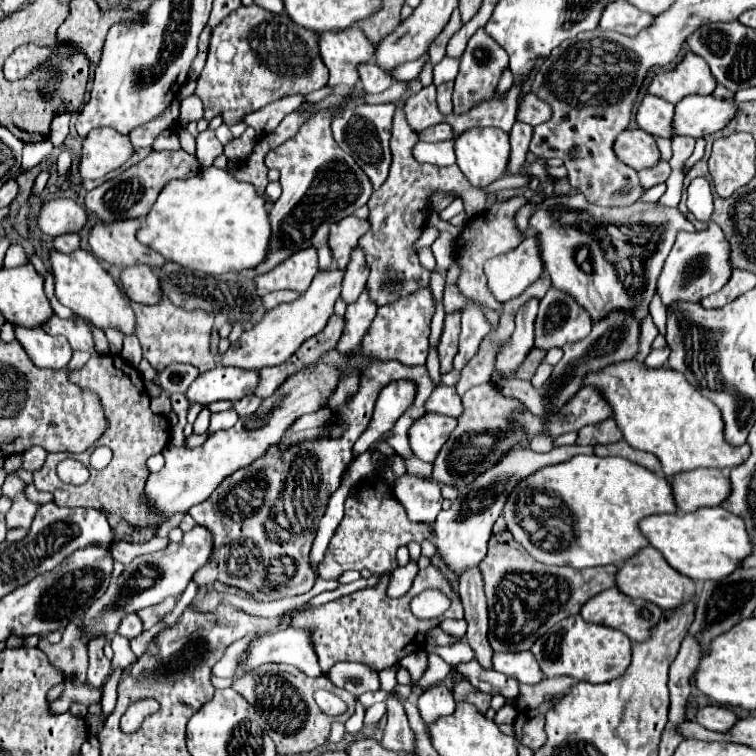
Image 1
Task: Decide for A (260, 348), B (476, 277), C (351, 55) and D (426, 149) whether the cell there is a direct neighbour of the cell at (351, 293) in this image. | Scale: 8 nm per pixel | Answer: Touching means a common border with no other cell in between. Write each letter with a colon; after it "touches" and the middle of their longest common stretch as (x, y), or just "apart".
A: touches (342, 283)
B: apart
C: apart
D: apart

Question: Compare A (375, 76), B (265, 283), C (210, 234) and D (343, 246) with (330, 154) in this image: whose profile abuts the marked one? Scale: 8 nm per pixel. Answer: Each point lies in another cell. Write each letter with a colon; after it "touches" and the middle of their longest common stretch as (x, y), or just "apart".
A: apart
B: touches (286, 258)
C: touches (270, 238)
D: touches (336, 222)

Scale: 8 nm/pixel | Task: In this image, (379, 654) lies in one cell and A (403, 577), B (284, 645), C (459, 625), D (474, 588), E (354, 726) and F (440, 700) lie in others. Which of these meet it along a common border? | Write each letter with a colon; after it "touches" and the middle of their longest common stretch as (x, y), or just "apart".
A: touches (402, 594)
B: touches (313, 645)
C: touches (453, 617)
D: touches (462, 604)
E: apart
F: apart

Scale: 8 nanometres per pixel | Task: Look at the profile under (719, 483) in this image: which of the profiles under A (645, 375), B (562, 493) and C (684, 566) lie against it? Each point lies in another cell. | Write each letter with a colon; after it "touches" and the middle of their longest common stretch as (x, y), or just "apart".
A: touches (699, 468)
B: touches (673, 495)
C: touches (698, 508)

